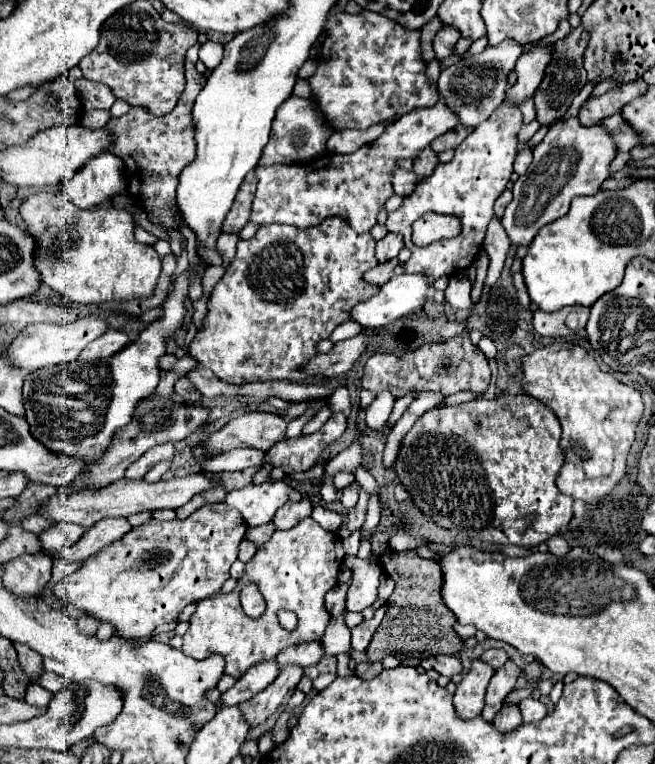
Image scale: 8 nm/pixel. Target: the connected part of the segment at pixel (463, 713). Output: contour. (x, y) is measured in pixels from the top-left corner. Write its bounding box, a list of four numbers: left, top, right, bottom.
[454,660,494,720]

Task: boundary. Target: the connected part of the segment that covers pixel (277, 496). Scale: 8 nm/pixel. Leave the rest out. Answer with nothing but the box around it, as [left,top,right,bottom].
[226,482,294,526]

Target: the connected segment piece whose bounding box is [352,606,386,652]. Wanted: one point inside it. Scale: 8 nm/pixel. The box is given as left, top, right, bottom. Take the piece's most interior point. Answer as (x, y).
(361, 635)

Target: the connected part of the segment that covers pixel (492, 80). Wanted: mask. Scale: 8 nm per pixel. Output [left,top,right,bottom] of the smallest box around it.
[438,40,522,128]

